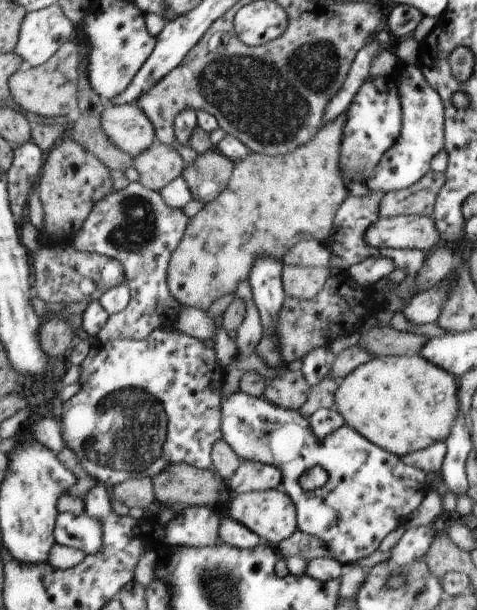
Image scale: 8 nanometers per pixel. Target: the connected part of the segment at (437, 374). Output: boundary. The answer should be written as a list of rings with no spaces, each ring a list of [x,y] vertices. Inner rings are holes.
[[[411,354],[406,356],[380,356],[370,358],[367,362],[360,364],[355,370],[352,370],[348,375],[345,375],[339,380],[339,386],[334,392],[334,409],[342,416],[344,424],[350,426],[354,431],[357,431],[364,439],[370,443],[377,445],[379,448],[390,452],[392,455],[399,458],[404,457],[410,452],[415,452],[436,442],[444,442],[449,437],[450,430],[452,430],[453,423],[460,413],[460,398],[459,398],[459,380],[456,376],[447,372],[445,369],[438,367],[437,364],[430,363],[418,354]]]

